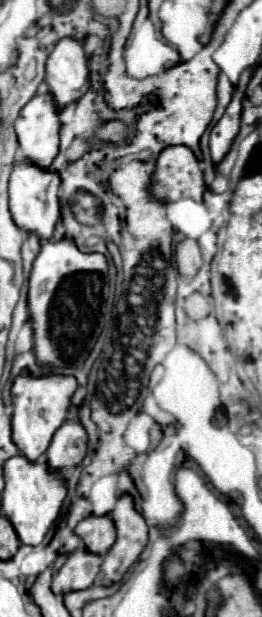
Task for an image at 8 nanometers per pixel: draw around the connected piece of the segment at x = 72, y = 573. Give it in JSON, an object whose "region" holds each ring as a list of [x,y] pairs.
{"region":[[[87,548],[73,550],[67,556],[65,564],[59,568],[59,572],[53,576],[53,592],[63,596],[71,590],[89,588],[95,582],[97,572],[101,570],[101,562],[103,556],[93,554]]]}

